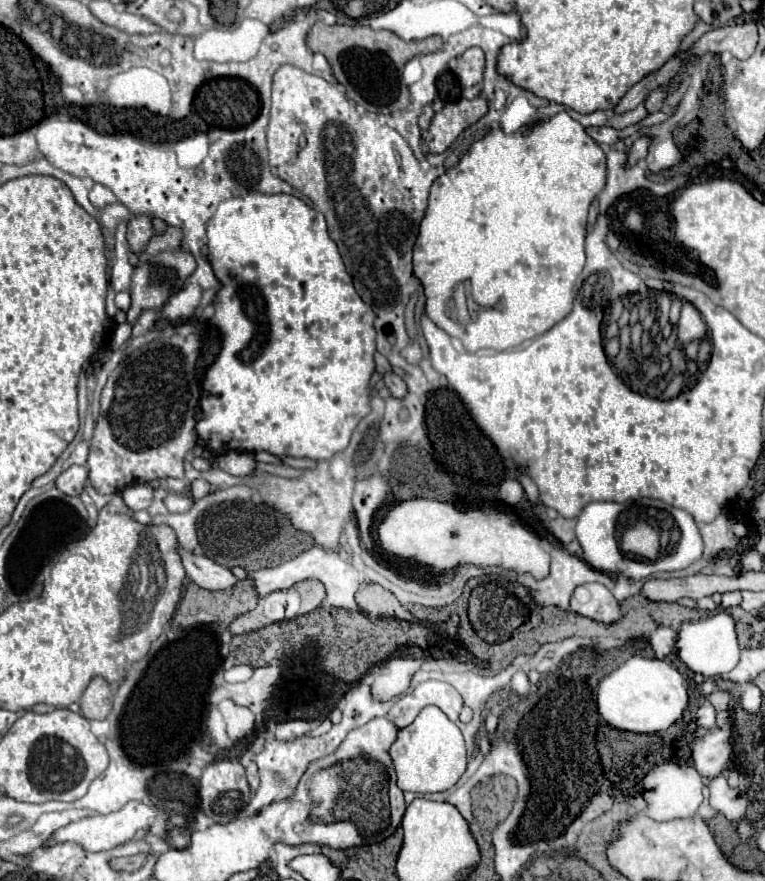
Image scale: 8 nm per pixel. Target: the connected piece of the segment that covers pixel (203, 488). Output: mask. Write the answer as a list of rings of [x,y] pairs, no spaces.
[[[195,480],[193,484],[191,484],[191,496],[193,496],[193,500],[199,500],[199,498],[203,498],[203,496],[207,496],[209,494],[209,490],[211,490],[211,486],[209,486],[209,482],[205,482],[205,480]]]

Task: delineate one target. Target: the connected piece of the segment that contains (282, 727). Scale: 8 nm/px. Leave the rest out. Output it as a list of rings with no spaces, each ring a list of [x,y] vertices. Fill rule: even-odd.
[[[291,720],[291,722],[281,722],[273,726],[273,734],[281,742],[291,742],[309,732],[309,722],[305,720]]]

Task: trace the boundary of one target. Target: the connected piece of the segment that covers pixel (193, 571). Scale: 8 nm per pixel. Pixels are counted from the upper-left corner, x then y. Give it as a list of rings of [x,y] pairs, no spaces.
[[[181,544],[177,546],[177,552],[185,566],[187,578],[197,586],[207,590],[227,590],[237,584],[237,578],[221,564],[215,564],[215,560],[209,560],[203,554],[193,554],[185,550]]]

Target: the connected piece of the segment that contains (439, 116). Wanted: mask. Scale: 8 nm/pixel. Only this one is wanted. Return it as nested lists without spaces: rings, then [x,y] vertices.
[[[477,96],[475,100],[463,98],[459,102],[447,104],[431,120],[431,128],[425,138],[427,150],[431,154],[445,152],[465,128],[475,124],[485,114],[487,114],[487,100],[483,96]]]

